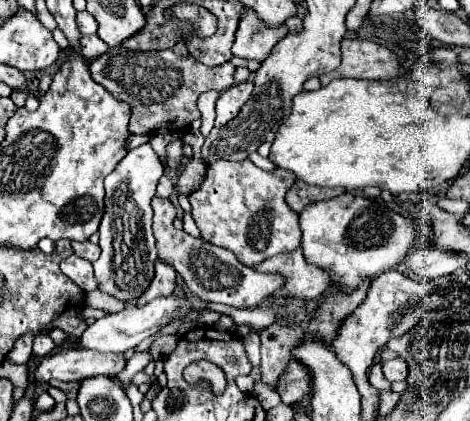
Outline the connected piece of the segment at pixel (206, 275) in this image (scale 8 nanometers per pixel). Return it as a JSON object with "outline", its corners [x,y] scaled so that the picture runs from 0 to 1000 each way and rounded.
{"outline":[[[328,468],[323,496],[328,496],[328,563],[336,587],[336,615],[370,634],[370,644],[391,663],[396,682],[430,715],[455,715],[494,729],[545,729],[579,696],[579,686],[600,677],[600,658],[545,648],[536,634],[515,629],[485,591],[451,582],[447,572],[417,568],[400,558],[391,544],[374,544],[366,534],[366,525],[374,520],[374,492],[362,473]]]}

